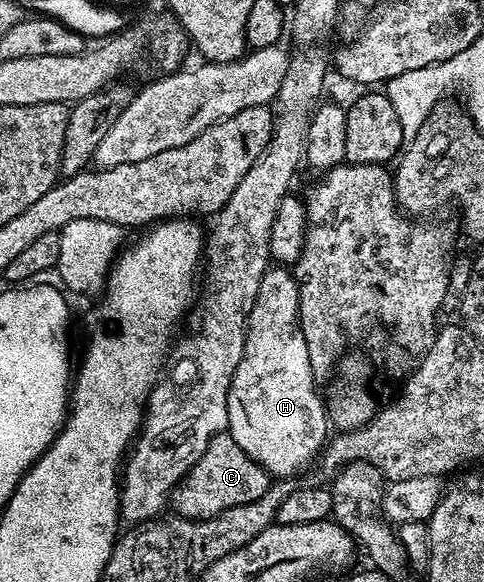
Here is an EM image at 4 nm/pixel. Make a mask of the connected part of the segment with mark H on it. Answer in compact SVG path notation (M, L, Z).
M273 265L258 284L258 296L254 308L250 308L248 327L244 333L242 360L232 377L228 393L228 429L234 444L250 456L273 479L288 480L299 470L317 461L329 441L330 419L325 403L320 402L318 383L310 368L310 352L306 352L306 340L300 331L300 305L295 273L283 265Z

